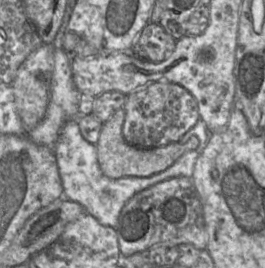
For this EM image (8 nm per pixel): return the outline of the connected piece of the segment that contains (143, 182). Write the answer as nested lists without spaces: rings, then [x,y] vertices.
[[[77,118],[70,119],[63,125],[54,146],[58,172],[63,187],[63,197],[81,204],[86,213],[95,217],[100,224],[116,229],[123,206],[135,194],[171,178],[192,177],[196,160],[204,150],[210,136],[206,124],[201,119],[181,137],[179,143],[185,144],[191,136],[198,138],[198,147],[185,152],[166,170],[149,177],[130,176],[111,179],[105,176],[100,169],[96,146],[83,138]]]

